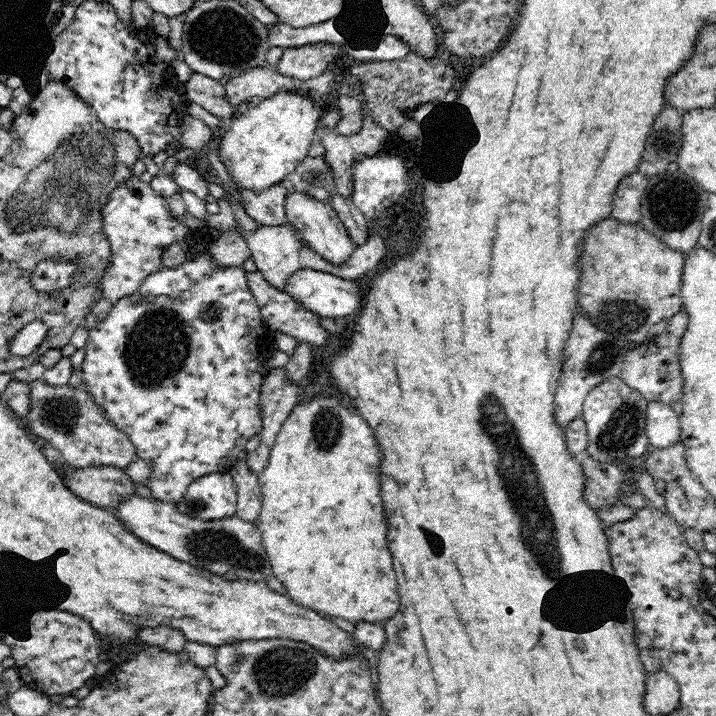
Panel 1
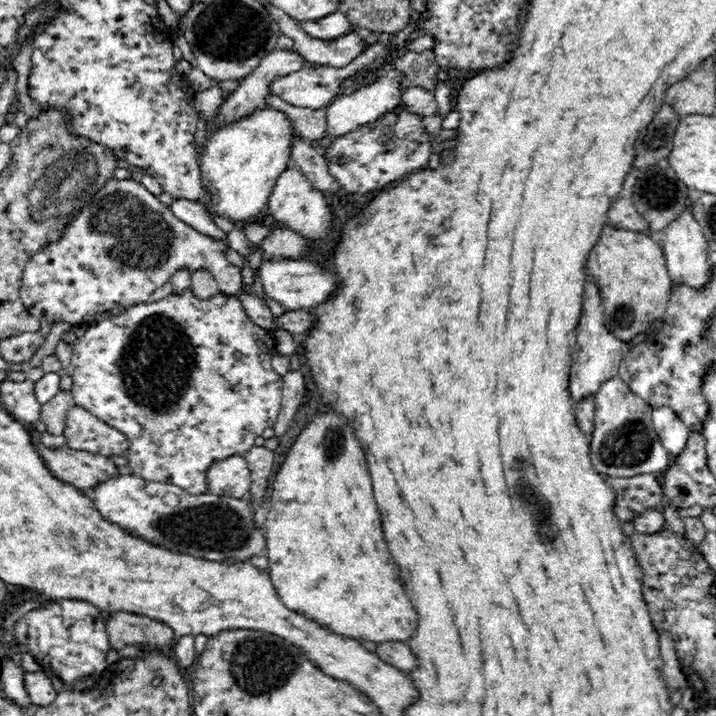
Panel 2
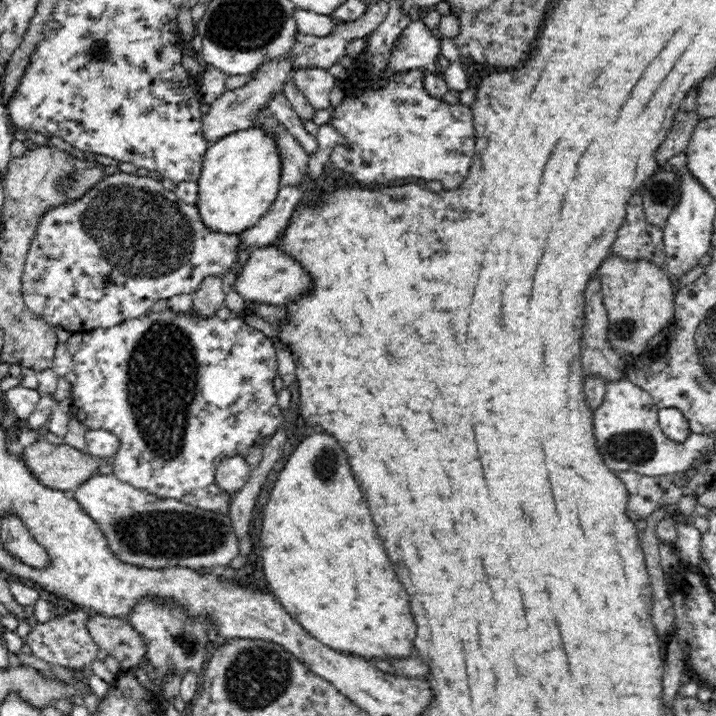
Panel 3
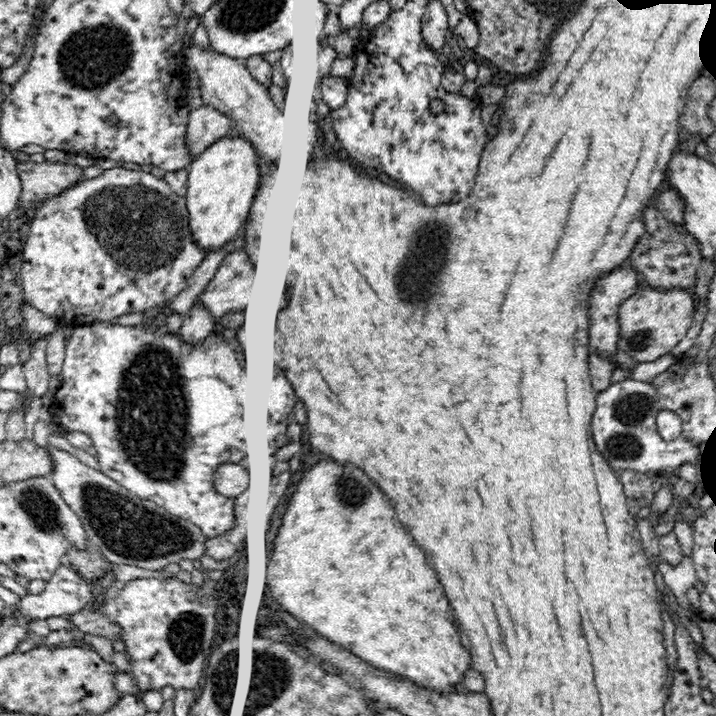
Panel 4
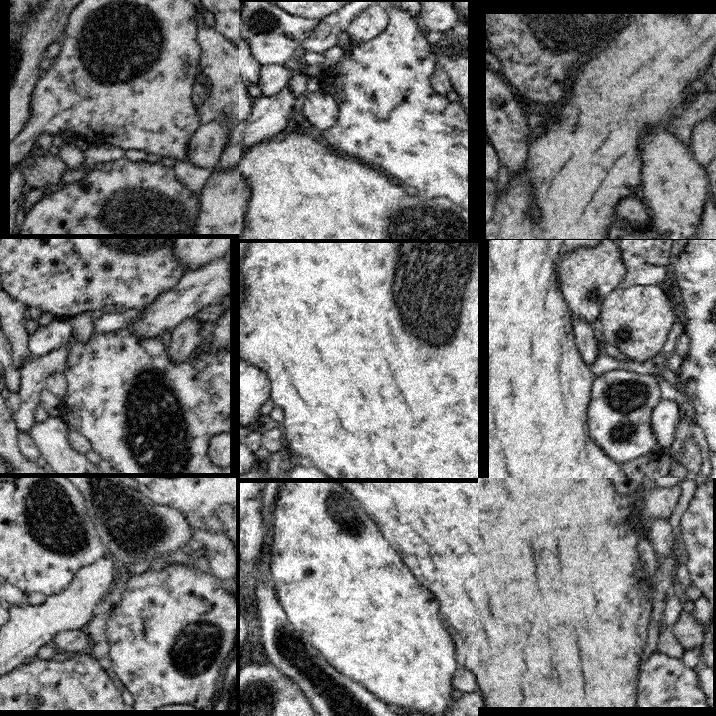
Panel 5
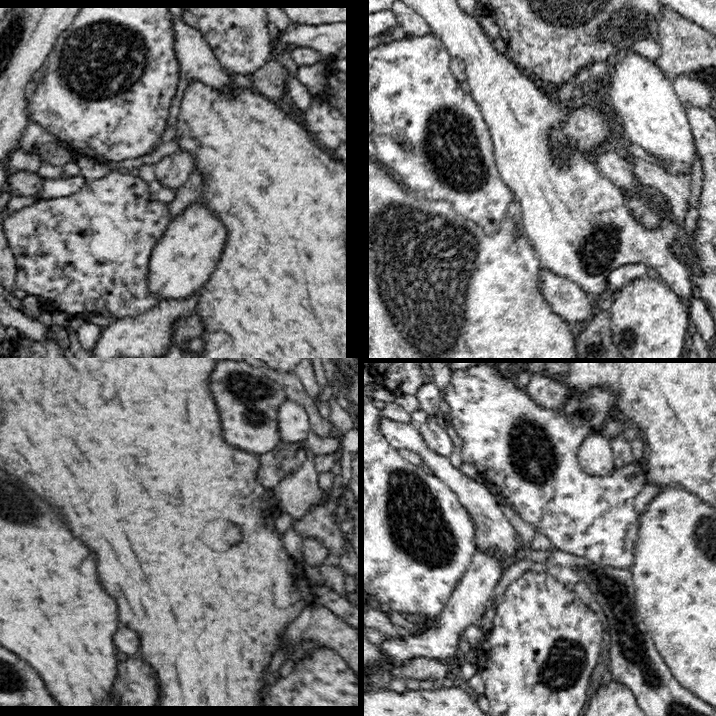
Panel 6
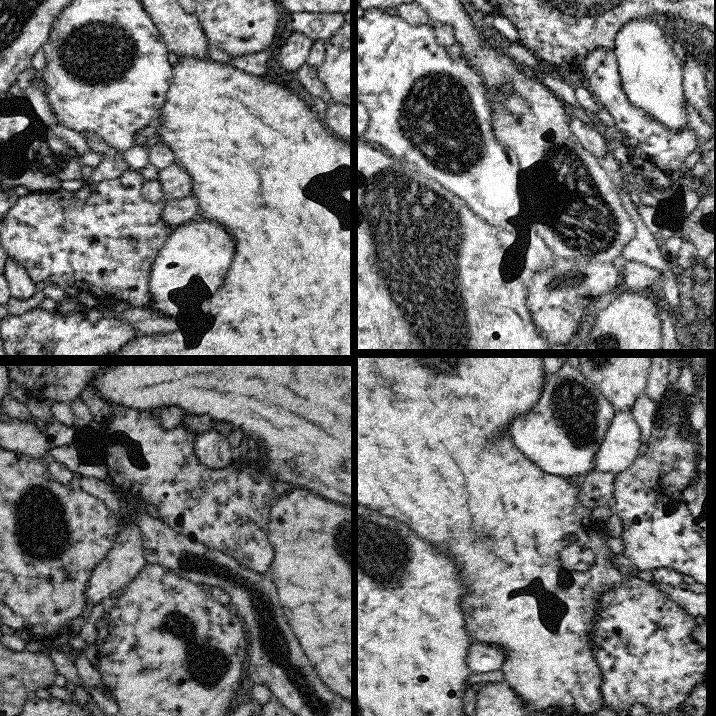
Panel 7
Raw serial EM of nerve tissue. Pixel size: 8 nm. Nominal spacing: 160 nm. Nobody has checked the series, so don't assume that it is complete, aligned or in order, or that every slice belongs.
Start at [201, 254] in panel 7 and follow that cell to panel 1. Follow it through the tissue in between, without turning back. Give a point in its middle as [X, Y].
[261, 147]

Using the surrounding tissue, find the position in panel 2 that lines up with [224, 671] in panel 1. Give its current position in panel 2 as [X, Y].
[213, 656]

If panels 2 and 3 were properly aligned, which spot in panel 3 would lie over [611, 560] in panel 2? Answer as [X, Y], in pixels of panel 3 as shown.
[610, 561]

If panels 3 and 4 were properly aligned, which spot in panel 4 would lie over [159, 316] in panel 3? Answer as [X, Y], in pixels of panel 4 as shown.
[153, 314]

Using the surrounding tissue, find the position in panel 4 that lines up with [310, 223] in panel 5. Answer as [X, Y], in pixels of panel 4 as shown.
[321, 224]

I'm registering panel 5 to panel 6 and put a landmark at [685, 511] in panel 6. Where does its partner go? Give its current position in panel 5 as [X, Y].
[324, 502]

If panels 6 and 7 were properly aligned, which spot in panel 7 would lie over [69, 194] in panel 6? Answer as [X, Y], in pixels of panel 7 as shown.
[72, 189]

